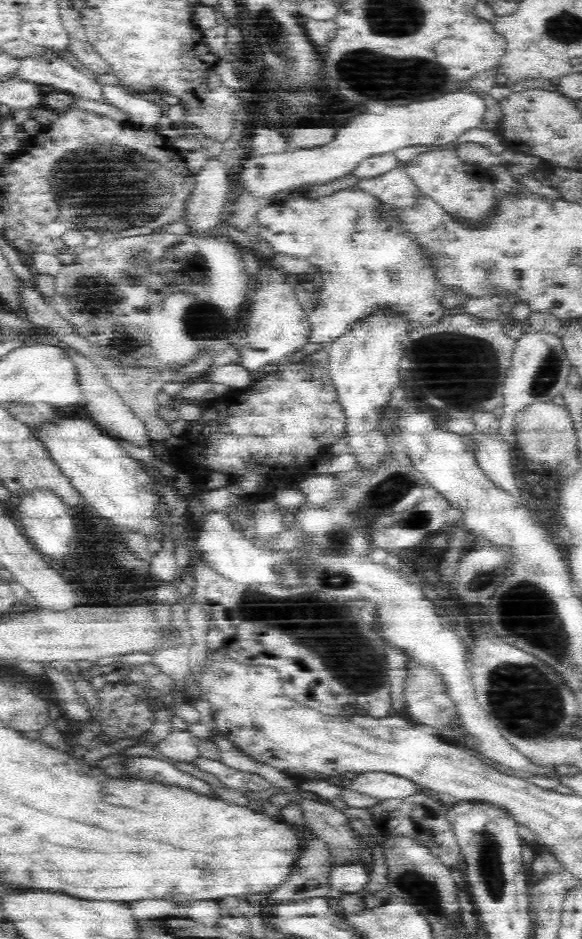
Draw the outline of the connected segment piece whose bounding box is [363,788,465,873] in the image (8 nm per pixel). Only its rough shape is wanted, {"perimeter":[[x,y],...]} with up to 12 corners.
{"perimeter":[[428,789],[366,805],[374,828],[465,861],[447,802]]}

